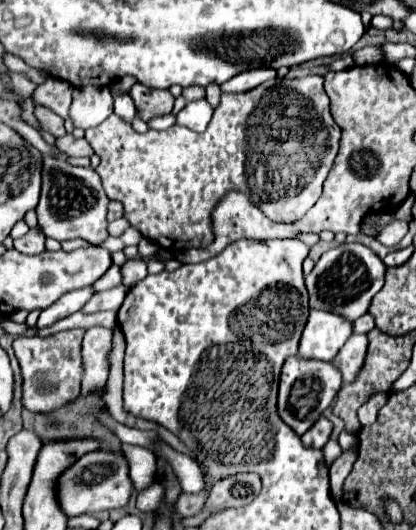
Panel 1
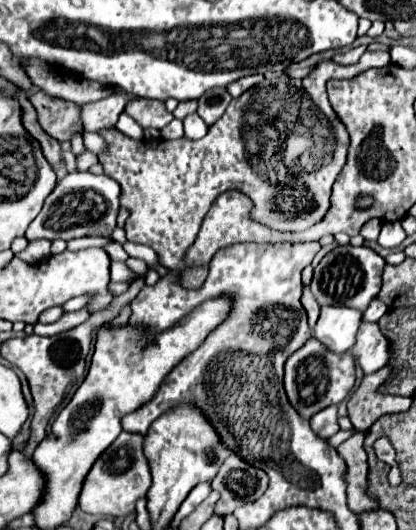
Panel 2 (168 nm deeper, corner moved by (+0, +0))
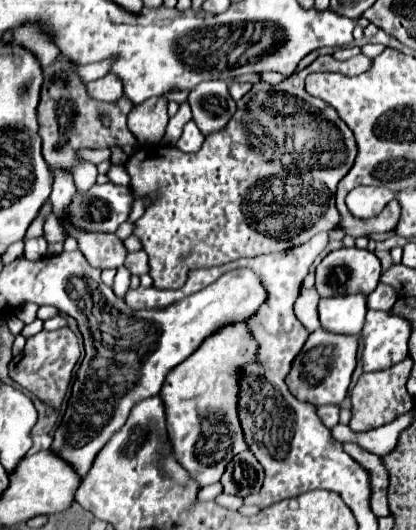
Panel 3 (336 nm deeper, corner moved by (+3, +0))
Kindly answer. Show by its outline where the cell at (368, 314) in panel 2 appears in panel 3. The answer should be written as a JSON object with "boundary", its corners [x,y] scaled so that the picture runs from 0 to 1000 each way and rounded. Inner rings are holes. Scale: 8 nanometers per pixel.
{"boundary":[[[909,536],[909,543],[885,555],[885,585],[913,585],[913,589],[933,589],[942,581],[942,574],[952,570],[952,551],[938,540]]]}

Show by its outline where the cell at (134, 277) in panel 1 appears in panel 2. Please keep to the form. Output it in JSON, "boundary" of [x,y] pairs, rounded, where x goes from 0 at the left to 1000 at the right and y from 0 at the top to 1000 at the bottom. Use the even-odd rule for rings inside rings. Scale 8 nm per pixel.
{"boundary":[[[291,494],[267,498],[267,532],[300,532],[310,525],[320,525],[320,517],[300,498],[291,498]]]}

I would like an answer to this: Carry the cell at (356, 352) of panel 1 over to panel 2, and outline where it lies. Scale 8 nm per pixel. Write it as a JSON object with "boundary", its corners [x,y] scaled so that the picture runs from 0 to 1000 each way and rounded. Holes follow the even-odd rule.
{"boundary":[[[873,608],[858,626],[858,645],[844,657],[844,668],[853,672],[877,706],[897,706],[940,679],[940,649],[921,634],[906,608]]]}

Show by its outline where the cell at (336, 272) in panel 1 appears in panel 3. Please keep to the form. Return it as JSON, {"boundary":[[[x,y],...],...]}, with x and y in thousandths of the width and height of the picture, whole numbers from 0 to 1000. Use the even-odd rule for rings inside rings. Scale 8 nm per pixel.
{"boundary":[[[817,468],[798,472],[774,487],[774,494],[760,502],[760,551],[769,562],[798,562],[798,558],[827,558],[827,555],[875,555],[885,558],[913,528],[918,506],[913,491],[899,475],[889,472],[865,472],[865,468]]]}

